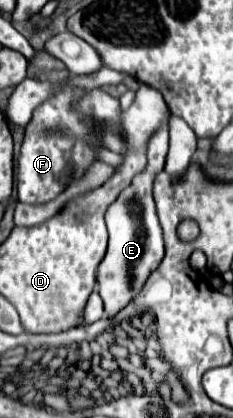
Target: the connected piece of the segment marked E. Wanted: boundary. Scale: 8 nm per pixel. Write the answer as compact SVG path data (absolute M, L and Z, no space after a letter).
M165 122L165 126L149 142L145 170L133 178L129 188L125 188L105 212L105 222L109 230L109 248L105 258L99 264L97 282L99 282L99 294L105 302L105 312L109 318L113 318L119 310L123 310L141 292L147 278L161 264L165 256L163 234L155 214L155 202L153 202L153 180L165 168L167 140L169 140L167 130L169 126Z

